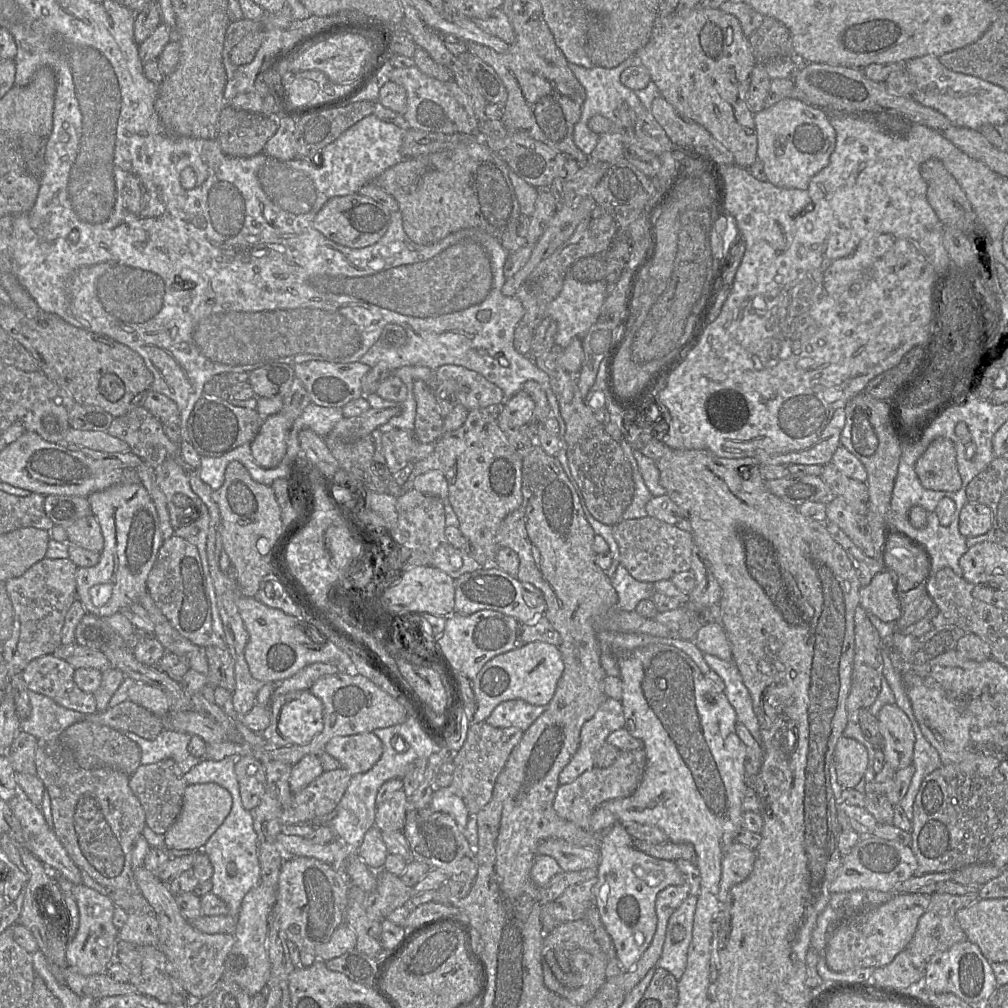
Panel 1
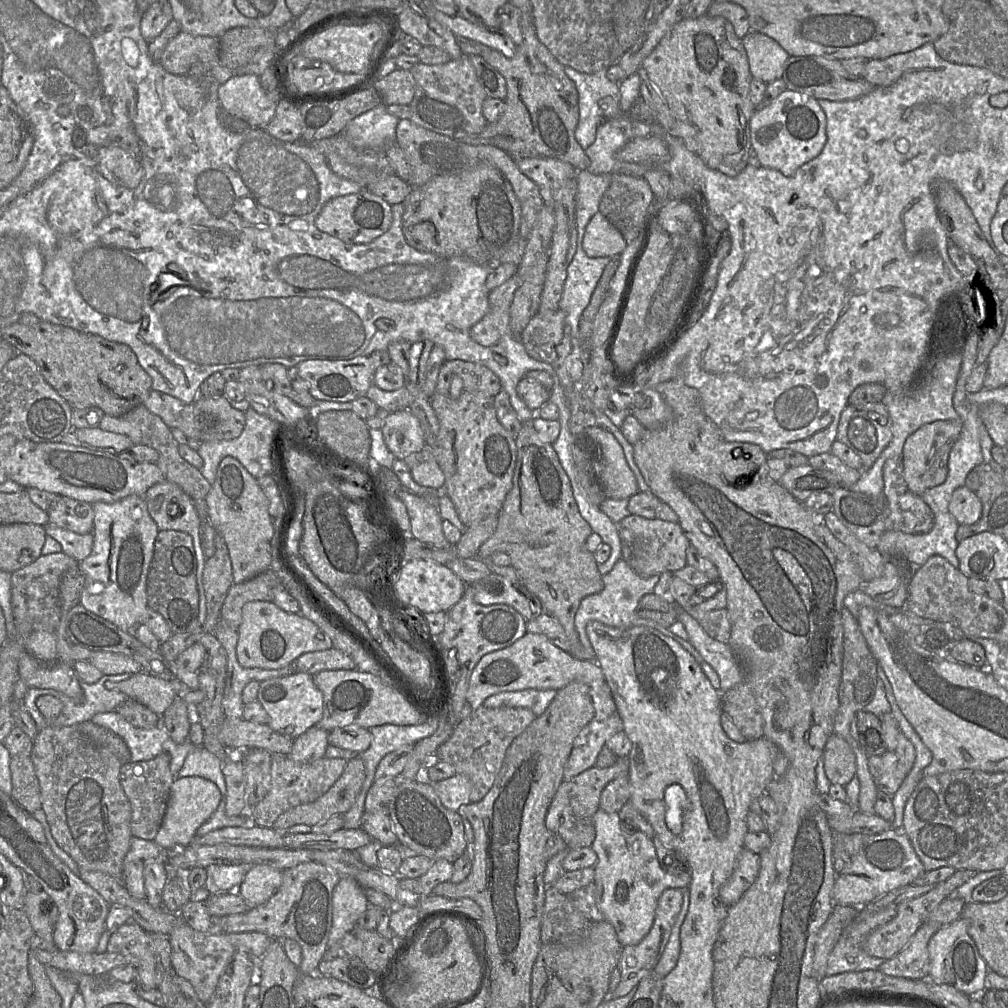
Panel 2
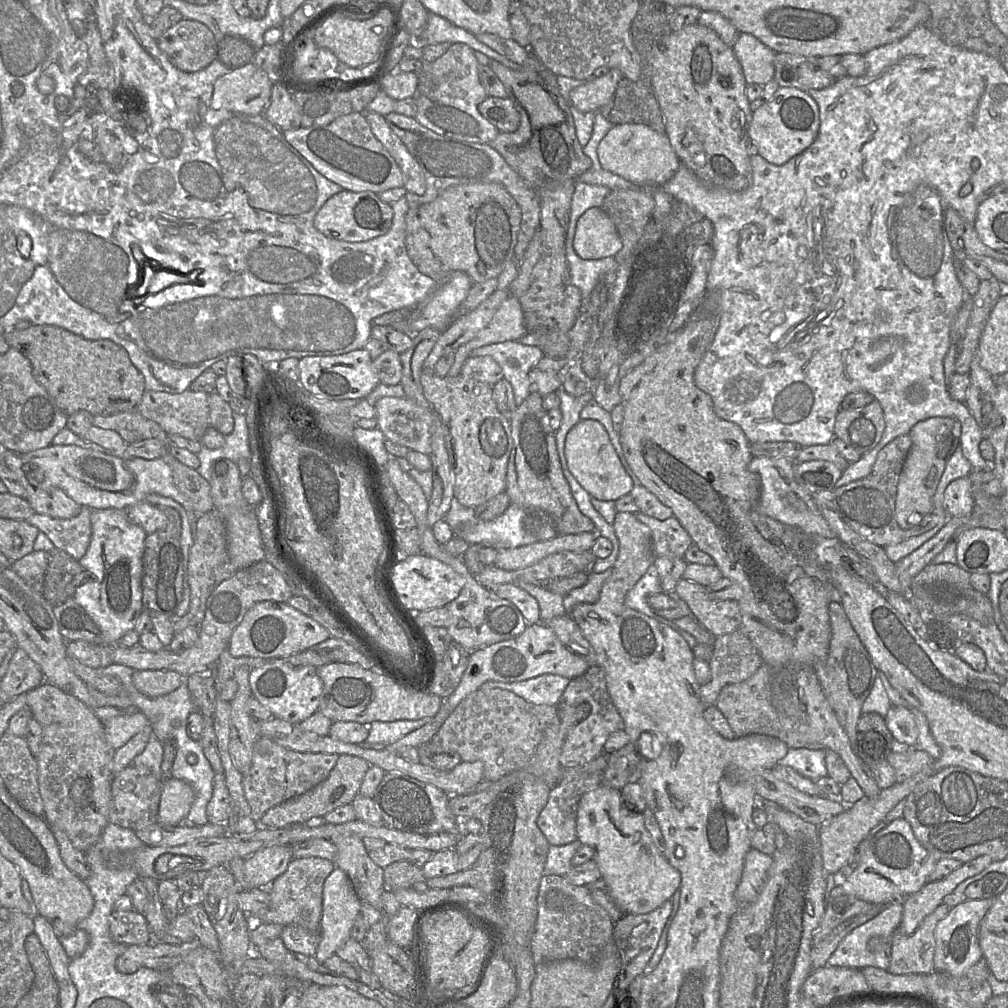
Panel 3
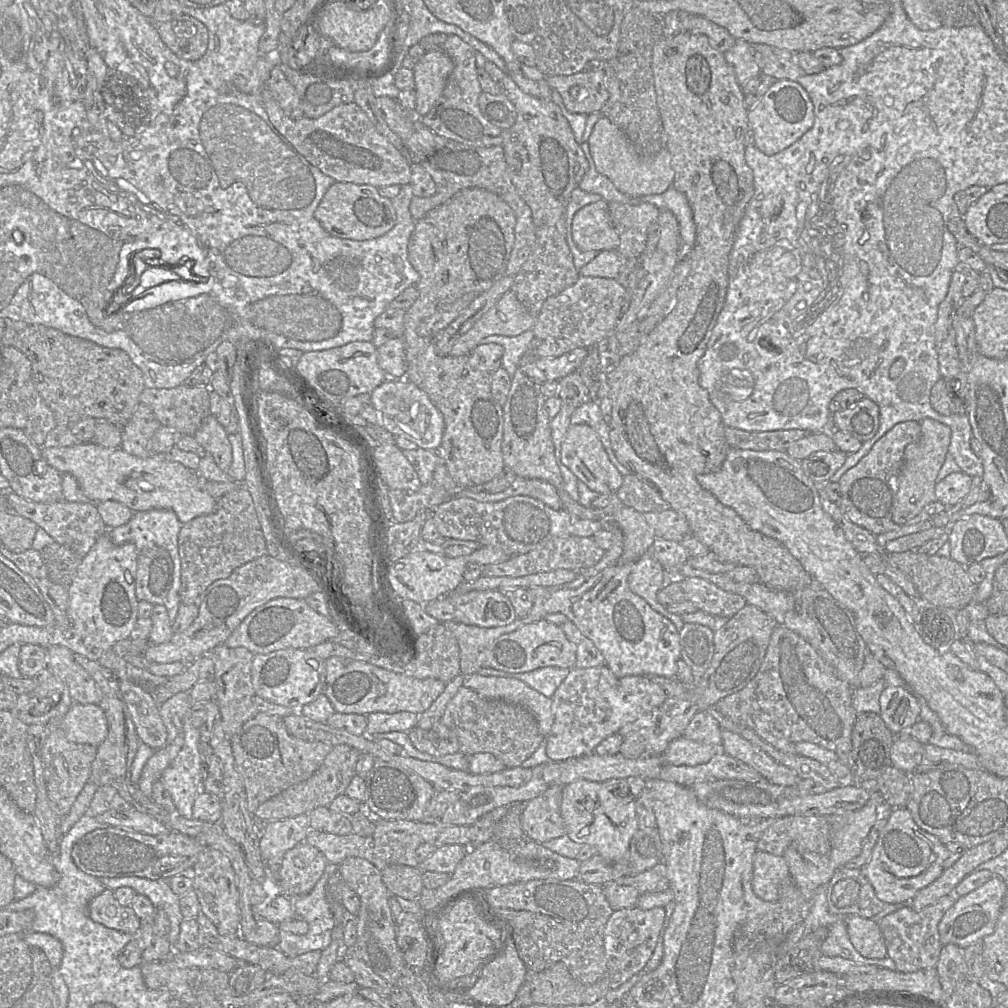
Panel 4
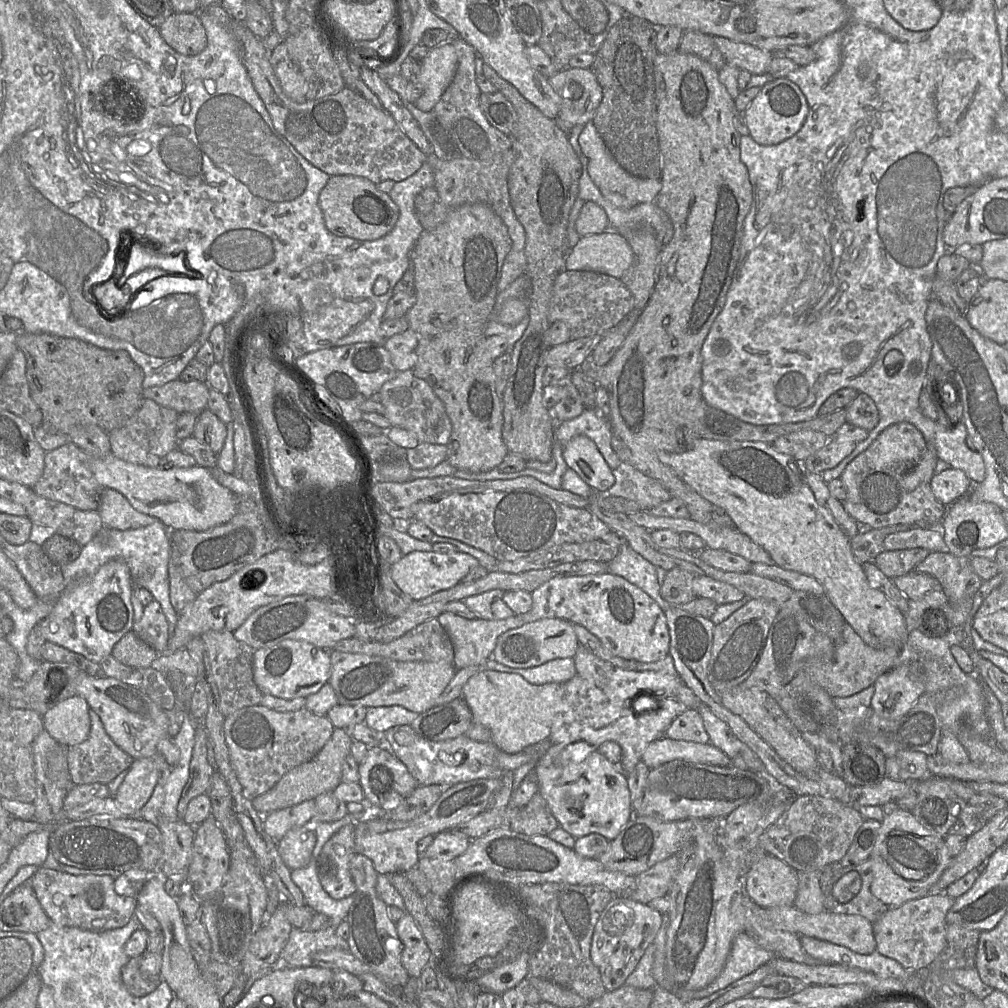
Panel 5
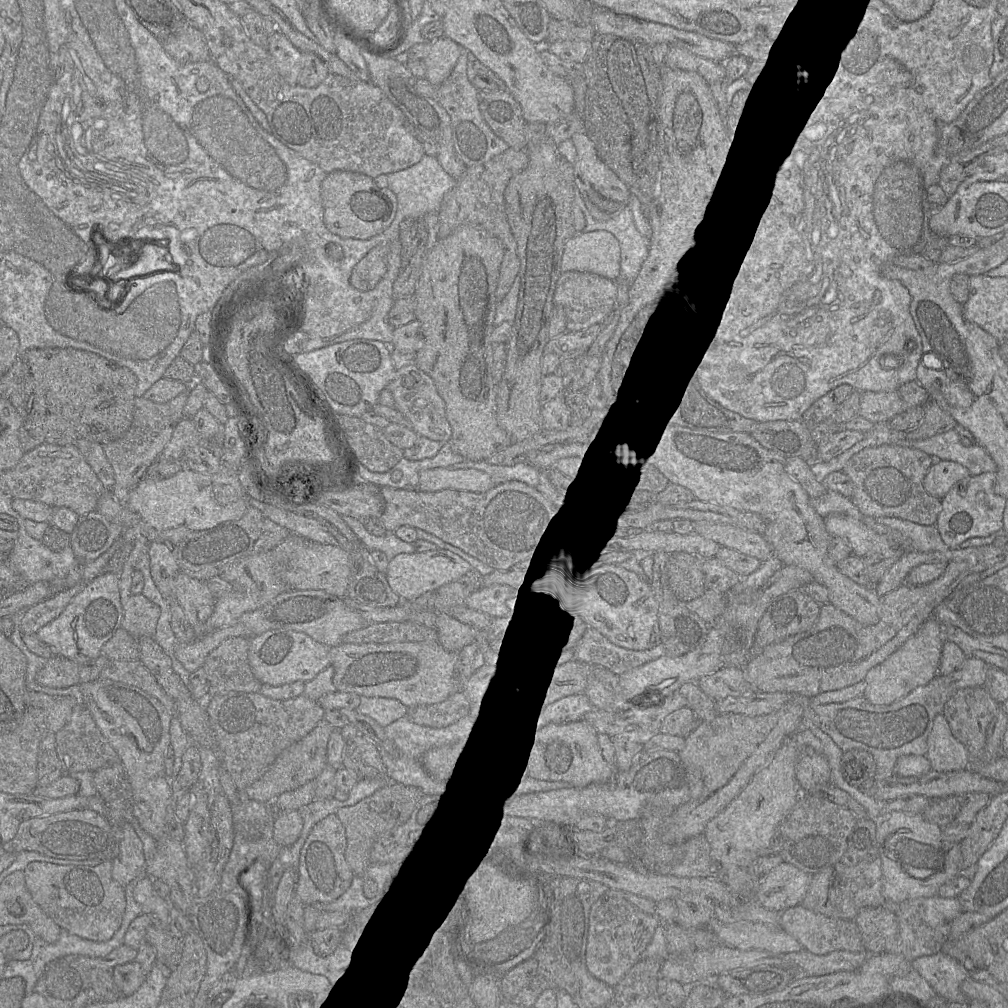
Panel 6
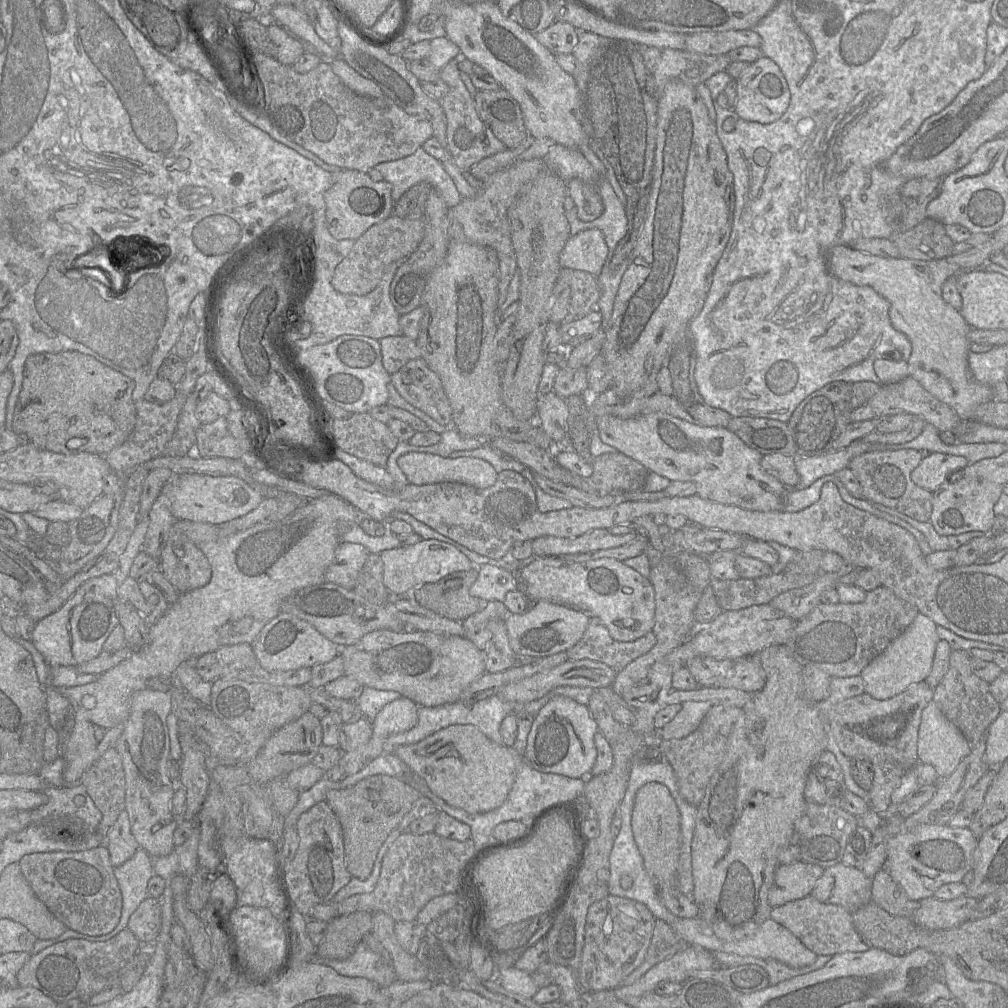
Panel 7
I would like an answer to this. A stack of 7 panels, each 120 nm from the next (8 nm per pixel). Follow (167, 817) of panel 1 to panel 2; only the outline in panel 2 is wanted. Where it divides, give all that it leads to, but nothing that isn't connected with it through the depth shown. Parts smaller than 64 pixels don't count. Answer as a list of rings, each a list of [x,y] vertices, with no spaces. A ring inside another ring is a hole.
[[[165,752],[148,761],[131,761],[121,766],[120,782],[131,804],[130,827],[135,837],[155,841],[166,814],[171,786],[176,779],[170,770],[170,761],[170,755]]]

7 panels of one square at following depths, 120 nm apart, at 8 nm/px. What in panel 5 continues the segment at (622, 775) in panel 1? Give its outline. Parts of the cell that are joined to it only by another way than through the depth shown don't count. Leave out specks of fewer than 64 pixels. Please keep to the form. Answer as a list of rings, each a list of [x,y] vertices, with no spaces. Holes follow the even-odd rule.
[[[539,793],[509,821],[511,830],[528,836],[548,836],[557,827],[558,821]]]

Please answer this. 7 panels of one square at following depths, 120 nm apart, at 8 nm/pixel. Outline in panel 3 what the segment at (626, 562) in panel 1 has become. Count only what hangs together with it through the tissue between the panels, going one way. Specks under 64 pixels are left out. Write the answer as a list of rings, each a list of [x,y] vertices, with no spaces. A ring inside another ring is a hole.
[[[643,513],[636,518],[651,530],[652,552],[656,557],[683,558],[687,548],[693,544],[690,535],[674,517],[658,520]]]

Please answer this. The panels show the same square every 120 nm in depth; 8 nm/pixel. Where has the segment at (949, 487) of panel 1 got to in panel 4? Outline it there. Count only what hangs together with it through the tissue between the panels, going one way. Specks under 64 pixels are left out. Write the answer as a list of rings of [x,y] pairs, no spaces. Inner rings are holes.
[[[931,419],[919,421],[921,434],[918,440],[909,444],[904,451],[904,464],[896,479],[896,494],[892,519],[901,526],[913,519],[927,504],[937,501],[935,497],[936,478],[946,458],[951,439],[949,426]]]

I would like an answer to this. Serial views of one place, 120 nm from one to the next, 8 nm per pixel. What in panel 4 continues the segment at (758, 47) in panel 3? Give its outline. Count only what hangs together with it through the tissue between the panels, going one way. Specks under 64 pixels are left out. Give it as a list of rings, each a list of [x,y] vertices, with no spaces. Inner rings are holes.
[[[736,40],[735,44],[724,53],[725,61],[733,68],[740,86],[749,79],[759,78],[761,75],[753,54],[753,46],[744,40]]]

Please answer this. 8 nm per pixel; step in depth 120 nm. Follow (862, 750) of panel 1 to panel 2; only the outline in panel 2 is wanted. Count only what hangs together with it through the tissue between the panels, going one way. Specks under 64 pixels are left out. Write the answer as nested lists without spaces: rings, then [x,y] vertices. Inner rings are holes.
[[[832,734],[823,751],[824,771],[831,784],[845,786],[856,776],[856,757],[849,744]]]

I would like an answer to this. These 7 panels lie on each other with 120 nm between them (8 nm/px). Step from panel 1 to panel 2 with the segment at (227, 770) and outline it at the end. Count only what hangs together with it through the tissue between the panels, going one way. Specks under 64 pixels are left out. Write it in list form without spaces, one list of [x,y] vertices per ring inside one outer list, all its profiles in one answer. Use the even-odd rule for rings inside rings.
[[[195,746],[186,757],[178,776],[199,776],[214,782],[221,791],[222,798],[226,798],[226,782],[222,772],[223,763],[218,757],[210,753],[204,746]]]

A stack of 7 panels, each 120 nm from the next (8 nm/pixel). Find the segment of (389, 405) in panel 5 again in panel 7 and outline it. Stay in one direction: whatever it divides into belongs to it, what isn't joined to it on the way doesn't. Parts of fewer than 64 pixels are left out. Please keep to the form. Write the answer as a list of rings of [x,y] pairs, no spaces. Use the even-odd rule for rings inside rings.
[[[421,357],[391,375],[391,383],[411,405],[444,427],[452,427],[452,409],[439,376]]]

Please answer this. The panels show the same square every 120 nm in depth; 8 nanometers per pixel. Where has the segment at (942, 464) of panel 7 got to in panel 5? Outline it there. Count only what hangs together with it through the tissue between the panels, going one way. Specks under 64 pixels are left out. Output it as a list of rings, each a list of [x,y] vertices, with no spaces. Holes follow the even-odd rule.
[[[953,467],[934,474],[930,482],[935,498],[946,507],[969,493],[972,486],[964,471]]]

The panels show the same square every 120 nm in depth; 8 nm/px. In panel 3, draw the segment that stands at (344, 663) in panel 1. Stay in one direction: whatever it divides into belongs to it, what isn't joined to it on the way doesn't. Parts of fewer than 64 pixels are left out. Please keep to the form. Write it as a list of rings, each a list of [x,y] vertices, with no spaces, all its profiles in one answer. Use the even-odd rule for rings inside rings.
[[[261,601],[255,603],[233,630],[227,649],[233,657],[278,659],[302,652],[327,640],[329,632],[310,616],[287,603]]]

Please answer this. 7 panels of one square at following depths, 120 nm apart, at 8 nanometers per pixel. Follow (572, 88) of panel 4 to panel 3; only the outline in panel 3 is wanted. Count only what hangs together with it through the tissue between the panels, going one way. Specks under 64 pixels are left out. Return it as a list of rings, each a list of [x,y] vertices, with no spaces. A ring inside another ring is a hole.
[[[617,68],[600,77],[587,80],[570,92],[573,106],[580,112],[600,112],[600,109],[613,100],[616,88],[623,78]]]

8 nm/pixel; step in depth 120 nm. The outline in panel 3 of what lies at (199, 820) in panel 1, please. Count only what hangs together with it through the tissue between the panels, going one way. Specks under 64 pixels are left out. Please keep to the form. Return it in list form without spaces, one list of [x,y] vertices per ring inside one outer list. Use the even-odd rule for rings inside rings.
[[[170,777],[162,786],[157,822],[163,826],[178,826],[186,819],[195,799],[192,786]]]

